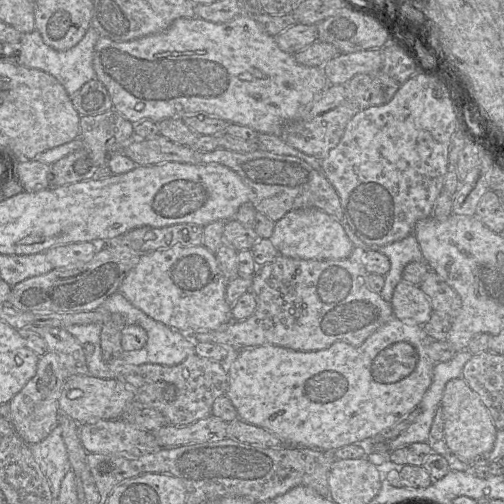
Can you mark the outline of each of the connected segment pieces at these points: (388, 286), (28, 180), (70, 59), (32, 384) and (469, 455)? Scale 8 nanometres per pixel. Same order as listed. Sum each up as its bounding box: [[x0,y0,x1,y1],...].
[[369,234,423,304],[6,159,51,191],[18,25,99,97],[9,351,67,444],[441,378,498,463]]

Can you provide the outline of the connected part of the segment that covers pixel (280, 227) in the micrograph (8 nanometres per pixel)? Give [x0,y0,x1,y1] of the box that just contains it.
[269,208,354,260]

